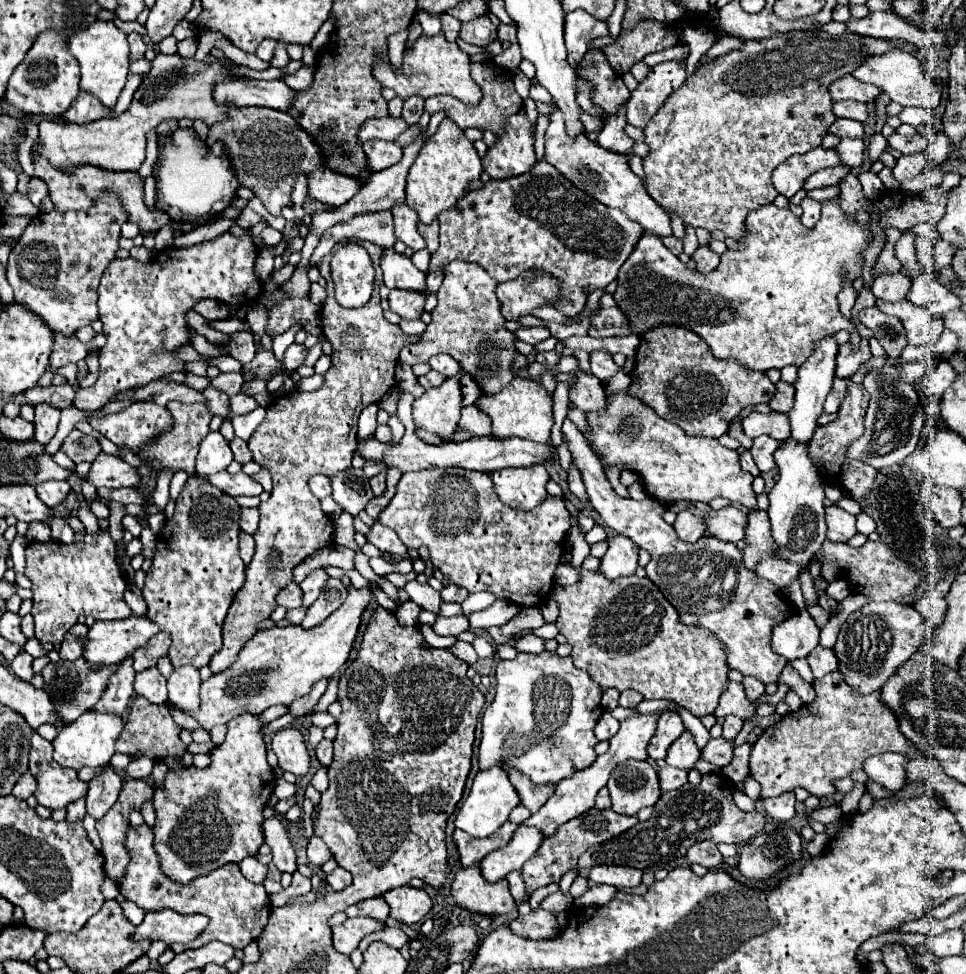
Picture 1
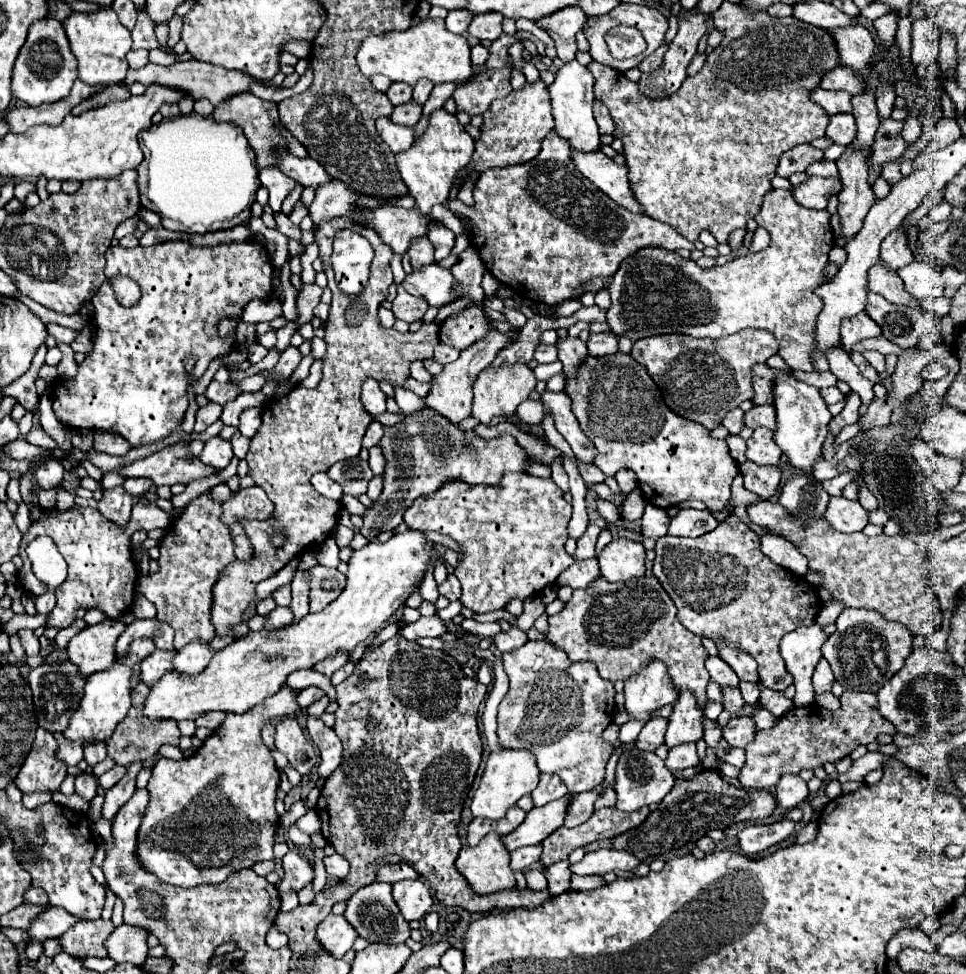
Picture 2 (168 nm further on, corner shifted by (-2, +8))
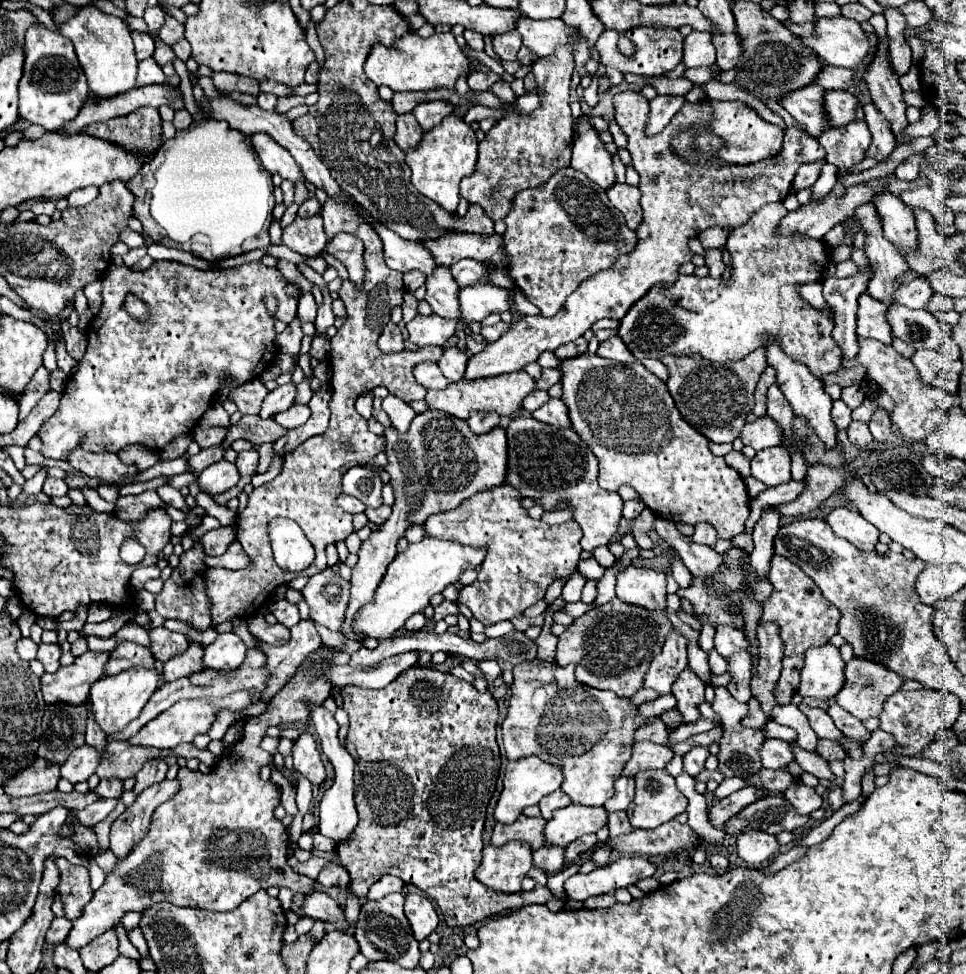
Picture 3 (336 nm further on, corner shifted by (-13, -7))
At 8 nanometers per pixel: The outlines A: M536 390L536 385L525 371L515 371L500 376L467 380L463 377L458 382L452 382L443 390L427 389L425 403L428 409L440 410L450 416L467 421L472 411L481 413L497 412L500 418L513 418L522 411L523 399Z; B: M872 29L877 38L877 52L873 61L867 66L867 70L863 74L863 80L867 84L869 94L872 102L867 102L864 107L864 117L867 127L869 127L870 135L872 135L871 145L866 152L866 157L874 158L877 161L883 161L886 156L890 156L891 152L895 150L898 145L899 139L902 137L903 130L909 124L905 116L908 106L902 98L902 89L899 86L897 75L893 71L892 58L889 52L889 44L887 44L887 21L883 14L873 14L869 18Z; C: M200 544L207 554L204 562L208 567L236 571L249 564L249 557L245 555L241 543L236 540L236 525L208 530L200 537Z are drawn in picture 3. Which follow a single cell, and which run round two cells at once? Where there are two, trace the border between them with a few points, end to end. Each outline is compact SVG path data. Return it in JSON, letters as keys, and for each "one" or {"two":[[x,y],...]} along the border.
{"A":"one","B":{"two":[[872,100],[885,120],[898,140]]},"C":{"two":[[235,538],[221,555],[207,557]]}}

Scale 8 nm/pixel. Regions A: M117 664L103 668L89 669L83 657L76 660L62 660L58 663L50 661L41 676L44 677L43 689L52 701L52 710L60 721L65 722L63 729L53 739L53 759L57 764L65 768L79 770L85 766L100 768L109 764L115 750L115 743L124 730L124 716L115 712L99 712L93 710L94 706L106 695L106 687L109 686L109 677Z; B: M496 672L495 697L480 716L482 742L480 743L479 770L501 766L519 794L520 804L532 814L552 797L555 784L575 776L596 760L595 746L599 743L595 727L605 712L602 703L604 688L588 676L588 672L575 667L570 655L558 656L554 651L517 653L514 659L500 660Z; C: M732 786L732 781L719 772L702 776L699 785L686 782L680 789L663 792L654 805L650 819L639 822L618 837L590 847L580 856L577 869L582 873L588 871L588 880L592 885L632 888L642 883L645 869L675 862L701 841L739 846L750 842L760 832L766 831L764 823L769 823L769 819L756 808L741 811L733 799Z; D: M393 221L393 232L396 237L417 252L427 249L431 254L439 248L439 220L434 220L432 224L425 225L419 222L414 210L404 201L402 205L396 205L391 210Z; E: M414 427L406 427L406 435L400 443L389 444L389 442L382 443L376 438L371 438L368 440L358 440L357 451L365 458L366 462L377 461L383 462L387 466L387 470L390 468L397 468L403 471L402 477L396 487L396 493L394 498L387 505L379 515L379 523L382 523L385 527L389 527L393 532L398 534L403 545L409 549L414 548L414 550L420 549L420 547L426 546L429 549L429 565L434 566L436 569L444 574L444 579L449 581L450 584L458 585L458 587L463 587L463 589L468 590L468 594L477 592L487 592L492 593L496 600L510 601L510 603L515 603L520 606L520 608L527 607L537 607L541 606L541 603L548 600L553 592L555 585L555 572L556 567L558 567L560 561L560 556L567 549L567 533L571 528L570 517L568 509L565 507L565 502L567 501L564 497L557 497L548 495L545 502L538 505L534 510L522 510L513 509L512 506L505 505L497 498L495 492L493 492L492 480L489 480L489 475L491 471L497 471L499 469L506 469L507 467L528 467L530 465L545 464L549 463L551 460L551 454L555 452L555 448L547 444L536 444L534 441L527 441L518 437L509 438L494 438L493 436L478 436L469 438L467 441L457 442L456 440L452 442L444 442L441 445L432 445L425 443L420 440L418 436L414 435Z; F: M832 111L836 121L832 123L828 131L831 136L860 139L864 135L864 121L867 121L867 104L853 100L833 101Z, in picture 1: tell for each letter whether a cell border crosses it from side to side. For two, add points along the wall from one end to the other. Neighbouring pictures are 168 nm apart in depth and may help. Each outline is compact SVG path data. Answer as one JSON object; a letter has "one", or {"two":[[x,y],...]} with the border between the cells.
{"A":{"two":[[92,710],[88,709],[82,712],[74,720],[65,724]]},"B":{"two":[[499,764],[505,761],[509,765],[514,765],[534,783],[554,784]]},"C":{"two":[[587,870],[596,864],[623,864],[640,868],[643,871]]},"D":{"two":[[419,222],[416,226],[417,231],[424,239],[426,248]]},"E":{"two":[[403,472],[437,467],[460,467],[486,474]]},"F":{"two":[[836,118],[848,118],[863,123]]}}

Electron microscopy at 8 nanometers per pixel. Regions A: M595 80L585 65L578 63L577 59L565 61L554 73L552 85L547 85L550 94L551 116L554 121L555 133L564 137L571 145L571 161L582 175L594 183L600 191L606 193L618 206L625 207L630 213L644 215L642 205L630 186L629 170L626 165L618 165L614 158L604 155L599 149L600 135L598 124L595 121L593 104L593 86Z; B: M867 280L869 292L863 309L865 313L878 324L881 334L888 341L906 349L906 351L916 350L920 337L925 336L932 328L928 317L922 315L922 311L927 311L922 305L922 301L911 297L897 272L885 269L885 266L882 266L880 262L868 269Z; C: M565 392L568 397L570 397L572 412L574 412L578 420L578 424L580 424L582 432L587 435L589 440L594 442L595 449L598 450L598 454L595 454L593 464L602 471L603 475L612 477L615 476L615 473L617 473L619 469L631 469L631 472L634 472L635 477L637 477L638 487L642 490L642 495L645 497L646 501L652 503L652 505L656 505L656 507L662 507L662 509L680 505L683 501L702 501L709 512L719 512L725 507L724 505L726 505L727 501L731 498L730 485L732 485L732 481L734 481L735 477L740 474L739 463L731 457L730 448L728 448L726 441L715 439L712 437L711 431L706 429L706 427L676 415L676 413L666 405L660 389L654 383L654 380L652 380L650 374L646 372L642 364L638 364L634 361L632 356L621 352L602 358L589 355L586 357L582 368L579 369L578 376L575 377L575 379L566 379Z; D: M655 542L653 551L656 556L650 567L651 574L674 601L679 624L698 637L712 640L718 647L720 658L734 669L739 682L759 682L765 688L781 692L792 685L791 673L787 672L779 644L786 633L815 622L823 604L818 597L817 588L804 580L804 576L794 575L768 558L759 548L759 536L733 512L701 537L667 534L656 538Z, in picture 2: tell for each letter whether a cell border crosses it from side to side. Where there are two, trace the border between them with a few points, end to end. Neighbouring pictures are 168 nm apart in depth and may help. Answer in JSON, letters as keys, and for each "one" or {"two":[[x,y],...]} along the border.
{"A":{"two":[[571,148],[573,147],[579,151],[598,149]]},"B":{"two":[[869,292],[872,291],[880,294],[889,302],[912,305],[922,310]]},"C":"one","D":{"two":[[717,646],[722,641],[725,641],[747,652],[756,663],[759,681]]}}

